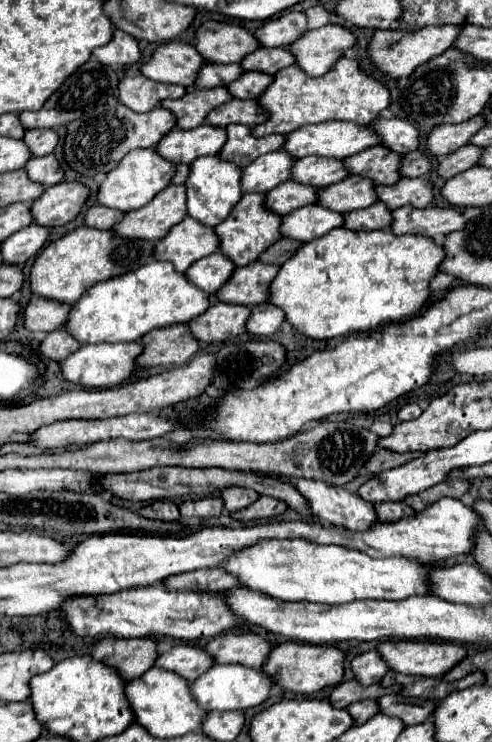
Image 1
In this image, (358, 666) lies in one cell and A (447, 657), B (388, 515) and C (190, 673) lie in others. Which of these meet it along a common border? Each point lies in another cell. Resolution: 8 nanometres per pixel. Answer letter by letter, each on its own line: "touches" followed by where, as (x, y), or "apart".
A: touches (382, 659)
B: apart
C: apart

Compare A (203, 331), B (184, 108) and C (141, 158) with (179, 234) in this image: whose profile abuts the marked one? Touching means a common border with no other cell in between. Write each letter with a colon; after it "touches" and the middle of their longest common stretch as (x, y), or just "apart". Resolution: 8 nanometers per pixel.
A: apart
B: apart
C: apart

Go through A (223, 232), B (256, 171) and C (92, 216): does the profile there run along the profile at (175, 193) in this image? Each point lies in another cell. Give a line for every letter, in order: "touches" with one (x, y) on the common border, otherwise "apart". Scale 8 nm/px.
A: apart
B: apart
C: touches (118, 220)

